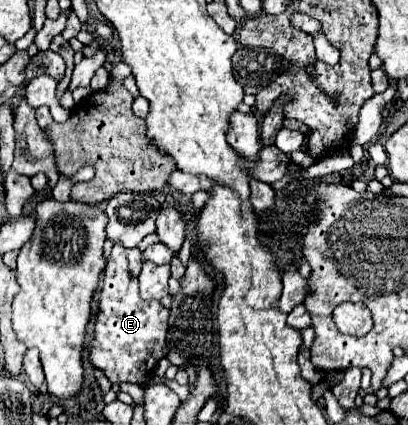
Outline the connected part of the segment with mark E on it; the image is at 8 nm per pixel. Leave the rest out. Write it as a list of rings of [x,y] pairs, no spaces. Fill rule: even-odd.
[[[116,243],[108,257],[104,287],[100,293],[100,313],[96,323],[96,337],[90,349],[94,367],[106,371],[112,383],[142,383],[154,373],[154,365],[166,355],[166,333],[170,311],[160,301],[144,301],[138,291],[138,275],[142,271],[142,251],[126,249]]]

